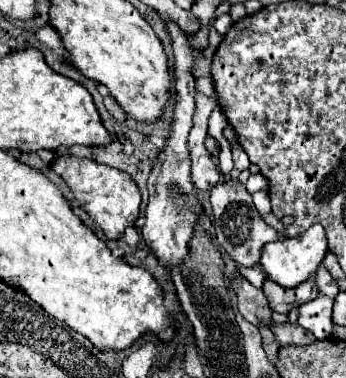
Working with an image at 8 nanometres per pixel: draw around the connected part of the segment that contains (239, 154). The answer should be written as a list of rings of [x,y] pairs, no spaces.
[[[233,146],[231,150],[233,150],[233,162],[235,162],[235,168],[233,168],[233,172],[231,172],[231,178],[237,180],[239,174],[251,166],[251,162],[249,162],[247,152],[245,152],[241,146]]]

